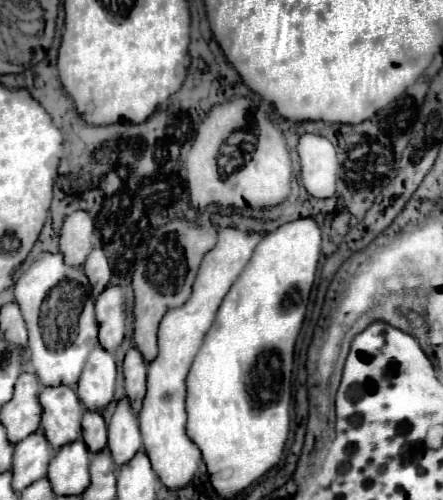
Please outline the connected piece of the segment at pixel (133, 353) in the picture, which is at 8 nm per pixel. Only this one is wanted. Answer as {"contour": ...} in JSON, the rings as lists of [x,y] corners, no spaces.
{"contour":[[[131,347],[125,355],[123,363],[125,371],[125,387],[127,387],[127,397],[131,401],[131,407],[135,413],[141,411],[141,401],[145,397],[145,377],[147,377],[147,363],[139,349]]]}

